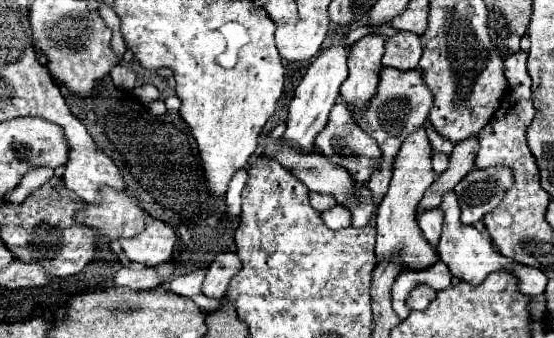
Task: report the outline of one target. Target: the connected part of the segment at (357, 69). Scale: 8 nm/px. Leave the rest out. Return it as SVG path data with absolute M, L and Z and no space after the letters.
M369 33L361 37L357 43L349 47L347 65L349 77L341 85L341 97L349 105L349 109L367 107L369 99L377 91L381 57L383 57L385 37L379 33Z

